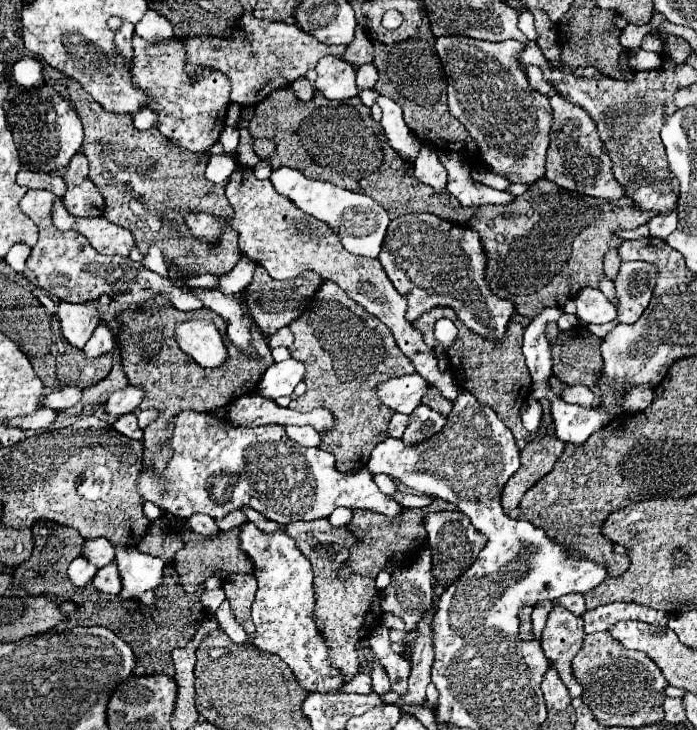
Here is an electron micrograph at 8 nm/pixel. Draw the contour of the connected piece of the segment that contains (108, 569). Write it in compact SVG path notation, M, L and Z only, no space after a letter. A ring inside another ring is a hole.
M105 565L101 567L95 577L93 577L93 585L97 591L101 593L109 593L109 595L117 595L121 591L121 577L117 573L117 565Z

